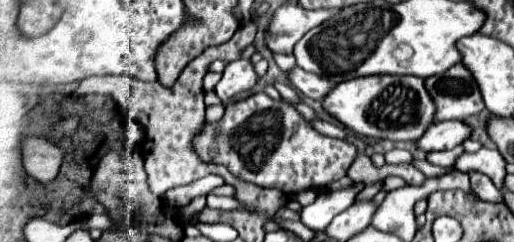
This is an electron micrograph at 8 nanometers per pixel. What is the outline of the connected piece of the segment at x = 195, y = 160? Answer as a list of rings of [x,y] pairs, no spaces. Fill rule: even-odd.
[[[245,23],[237,29],[237,33],[231,37],[231,41],[225,41],[223,45],[213,45],[207,47],[197,59],[193,59],[179,75],[177,83],[173,87],[165,87],[159,81],[155,83],[147,83],[143,85],[143,81],[121,75],[121,85],[119,85],[119,101],[121,107],[117,107],[117,111],[122,115],[122,119],[131,117],[131,113],[135,113],[135,120],[145,128],[145,141],[143,141],[143,157],[145,157],[145,171],[149,175],[149,189],[163,197],[167,189],[171,187],[179,187],[179,185],[189,185],[209,173],[221,175],[225,179],[225,183],[235,187],[235,197],[245,203],[255,207],[259,213],[269,213],[275,215],[277,209],[285,203],[285,195],[279,193],[279,189],[263,189],[259,185],[251,185],[247,181],[239,181],[235,175],[231,175],[227,171],[227,167],[223,165],[215,165],[215,163],[203,163],[195,149],[193,149],[193,139],[195,135],[201,131],[203,123],[205,123],[205,105],[203,105],[203,77],[209,71],[209,65],[217,59],[221,61],[235,61],[241,57],[241,51],[253,43],[257,33],[257,25],[255,23]],[[131,101],[135,101],[137,109],[130,110]],[[147,155],[153,155],[151,159]],[[177,161],[177,163],[173,163]]]

